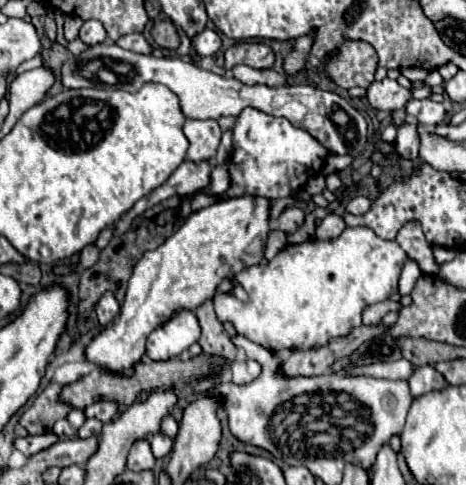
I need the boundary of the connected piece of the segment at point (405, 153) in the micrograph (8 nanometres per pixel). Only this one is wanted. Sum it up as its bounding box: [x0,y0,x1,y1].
[395,121,419,159]

